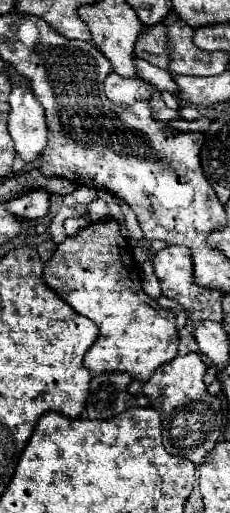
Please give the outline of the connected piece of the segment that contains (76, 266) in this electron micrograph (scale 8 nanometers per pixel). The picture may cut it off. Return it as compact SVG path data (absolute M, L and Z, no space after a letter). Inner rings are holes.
M106 219L100 223L90 223L88 227L80 229L76 235L66 237L44 269L44 281L52 287L74 311L92 319L100 335L94 345L86 351L86 367L92 373L102 371L128 371L138 381L148 381L148 377L158 369L162 363L168 363L178 355L178 329L176 329L176 315L168 315L162 311L150 295L142 291L140 271L132 257L132 247L126 237L120 233L118 219Z

